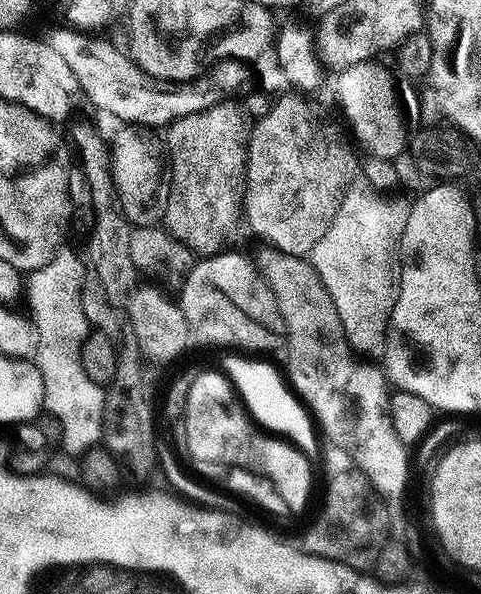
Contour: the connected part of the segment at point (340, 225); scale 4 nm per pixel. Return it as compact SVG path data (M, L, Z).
M364 183L354 184L345 193L343 203L339 203L339 211L335 211L335 219L331 219L331 227L327 227L323 239L315 243L311 254L313 270L319 275L323 287L327 287L335 303L345 340L354 350L365 355L369 355L372 349L384 350L385 332L389 330L389 316L397 298L395 258L399 253L403 227L407 227L410 202L401 197L389 196L393 195L386 195L382 190L370 188Z

